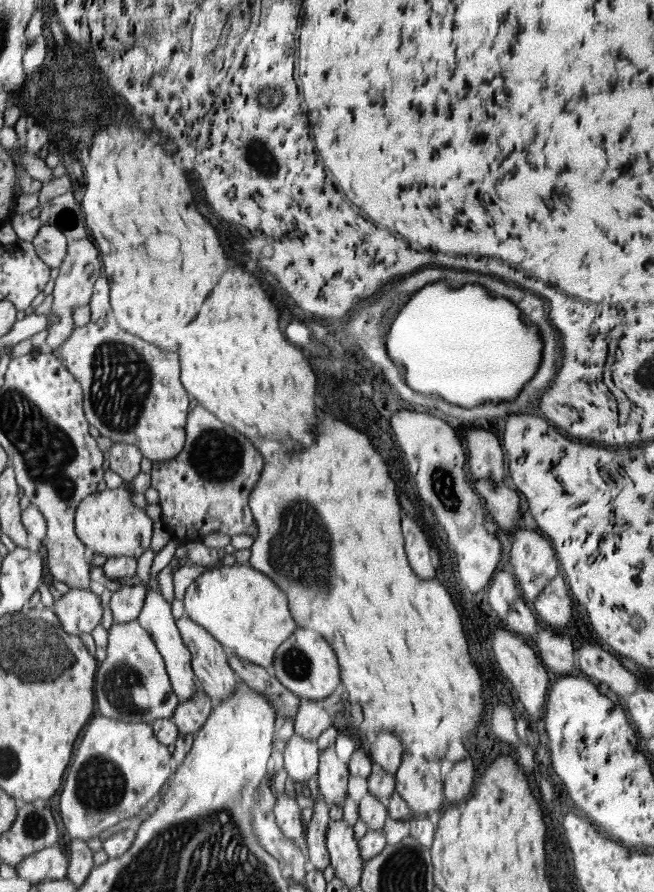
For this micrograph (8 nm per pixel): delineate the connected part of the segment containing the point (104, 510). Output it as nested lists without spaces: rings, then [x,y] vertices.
[[[122,484],[118,488],[97,490],[89,494],[77,506],[75,512],[76,536],[87,546],[90,554],[98,553],[108,557],[131,556],[138,558],[148,548],[152,538],[152,520],[146,511],[138,508],[132,501],[133,491],[129,485]]]

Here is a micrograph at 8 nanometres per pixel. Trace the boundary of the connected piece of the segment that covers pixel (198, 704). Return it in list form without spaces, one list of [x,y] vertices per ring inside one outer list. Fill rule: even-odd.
[[[197,682],[195,693],[185,701],[178,703],[172,722],[176,724],[180,735],[198,733],[213,710],[211,698]]]

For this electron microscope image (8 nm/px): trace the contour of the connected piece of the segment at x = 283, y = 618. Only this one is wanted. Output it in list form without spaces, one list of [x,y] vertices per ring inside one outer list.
[[[223,565],[206,569],[200,576],[183,588],[184,614],[203,626],[226,650],[245,661],[265,668],[275,674],[274,657],[278,647],[297,629],[297,622],[289,609],[286,593],[267,575],[252,565]]]

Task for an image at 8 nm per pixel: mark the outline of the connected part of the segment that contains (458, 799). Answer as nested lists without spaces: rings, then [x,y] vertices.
[[[470,758],[456,762],[451,769],[443,783],[443,796],[448,799],[446,802],[450,806],[462,804],[462,800],[470,796],[474,786],[474,768]]]

